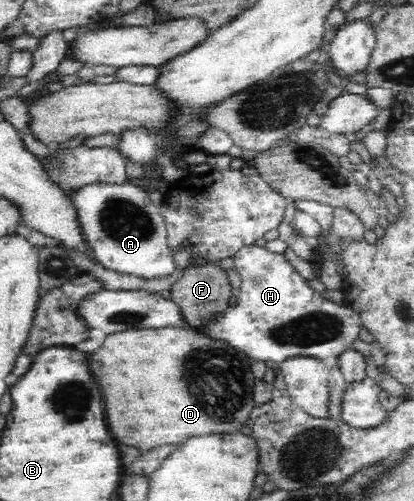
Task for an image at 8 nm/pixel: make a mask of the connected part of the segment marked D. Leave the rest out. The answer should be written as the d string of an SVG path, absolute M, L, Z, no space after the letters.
M159 327L157 329L127 329L127 331L117 331L105 336L101 347L88 353L88 362L93 375L97 377L103 397L105 397L105 413L107 413L107 423L111 433L125 445L135 445L139 449L149 449L161 443L177 443L179 439L185 437L195 437L195 435L209 435L209 433L223 433L229 427L238 428L255 407L254 400L254 377L251 371L253 360L240 349L229 345L226 341L211 339L195 330L183 330L175 327Z

